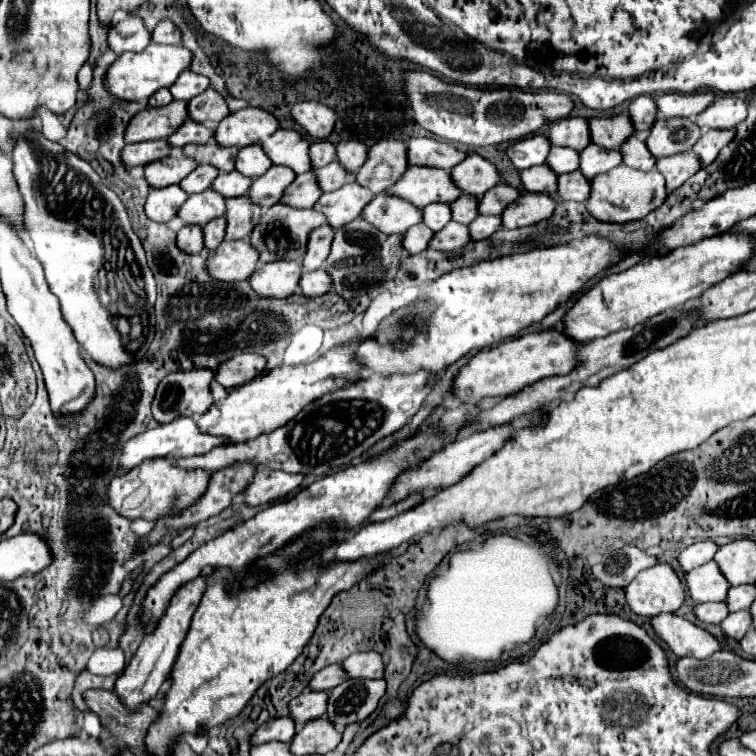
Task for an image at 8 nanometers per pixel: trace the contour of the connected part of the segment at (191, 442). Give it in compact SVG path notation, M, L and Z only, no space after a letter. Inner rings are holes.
M188 417L184 419L176 419L168 425L160 425L156 429L148 429L136 437L132 437L130 441L124 443L124 449L122 449L122 457L120 457L120 471L130 471L134 469L136 465L140 465L142 461L146 459L158 459L158 457L172 457L172 459L180 459L180 457L192 457L192 455L204 455L208 453L210 449L218 447L218 445L224 445L226 441L218 439L218 437L212 437L212 435L206 435L206 433L200 433L200 429L196 427L196 423Z

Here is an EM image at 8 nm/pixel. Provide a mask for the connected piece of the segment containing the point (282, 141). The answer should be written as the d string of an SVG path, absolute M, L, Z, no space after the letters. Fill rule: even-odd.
M278 129L276 133L260 139L264 153L270 157L272 165L290 167L296 175L310 171L308 141L292 129Z

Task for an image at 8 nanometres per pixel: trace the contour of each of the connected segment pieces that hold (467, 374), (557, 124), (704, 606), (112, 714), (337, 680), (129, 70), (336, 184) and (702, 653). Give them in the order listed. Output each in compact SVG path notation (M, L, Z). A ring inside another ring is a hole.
M556 329L528 333L516 339L502 341L496 347L478 351L466 365L460 367L460 373L454 377L452 389L462 403L472 403L472 405L480 403L484 397L510 395L544 377L570 373L576 365L574 353L576 353L576 343L564 337L562 333L558 333ZM466 391L470 391L470 395L466 395Z
M566 117L566 119L554 121L548 129L548 139L552 141L552 145L580 151L590 143L588 121L582 117Z
M700 603L700 605L694 605L692 613L702 623L716 625L728 615L728 609L726 609L726 603Z
M88 689L82 697L88 709L98 715L102 727L110 731L122 745L146 749L144 747L146 731L158 715L154 707L144 705L140 711L132 713L120 703L116 693L104 689Z
M328 665L312 677L308 687L312 691L330 691L330 689L338 687L340 683L344 683L346 679L348 679L348 673L340 665Z
M150 43L140 53L120 55L104 75L104 87L110 95L120 101L144 101L154 95L160 87L170 87L178 75L190 67L192 53L184 45L156 45Z
M332 161L326 167L312 169L312 173L316 173L316 181L318 181L318 185L320 185L322 191L334 191L334 189L340 189L342 185L354 181L354 175L346 173L344 167L338 165L336 161Z
M660 613L658 617L650 619L650 625L656 631L656 635L678 657L708 659L712 653L716 653L720 649L720 643L708 631L696 627L694 623L690 623L678 615Z

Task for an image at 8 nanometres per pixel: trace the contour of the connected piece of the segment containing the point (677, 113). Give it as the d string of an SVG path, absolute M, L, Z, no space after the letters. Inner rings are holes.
M712 91L698 93L664 93L656 97L656 107L664 117L696 117L714 101Z

